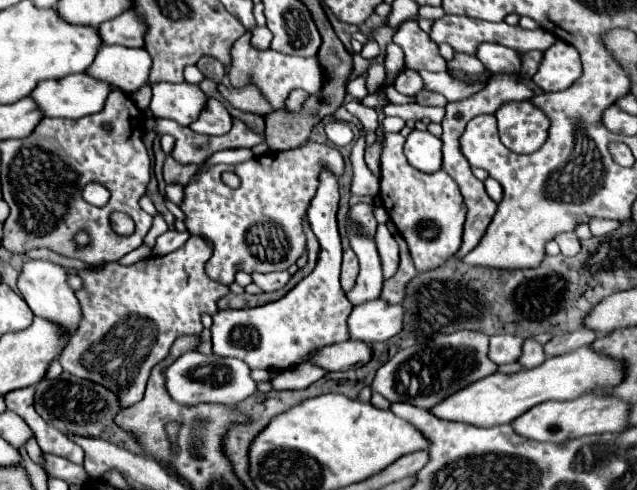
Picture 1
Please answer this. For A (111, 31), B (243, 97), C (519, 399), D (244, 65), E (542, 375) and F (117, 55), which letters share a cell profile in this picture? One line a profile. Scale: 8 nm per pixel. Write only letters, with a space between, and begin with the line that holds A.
A
B
C E
D
F

